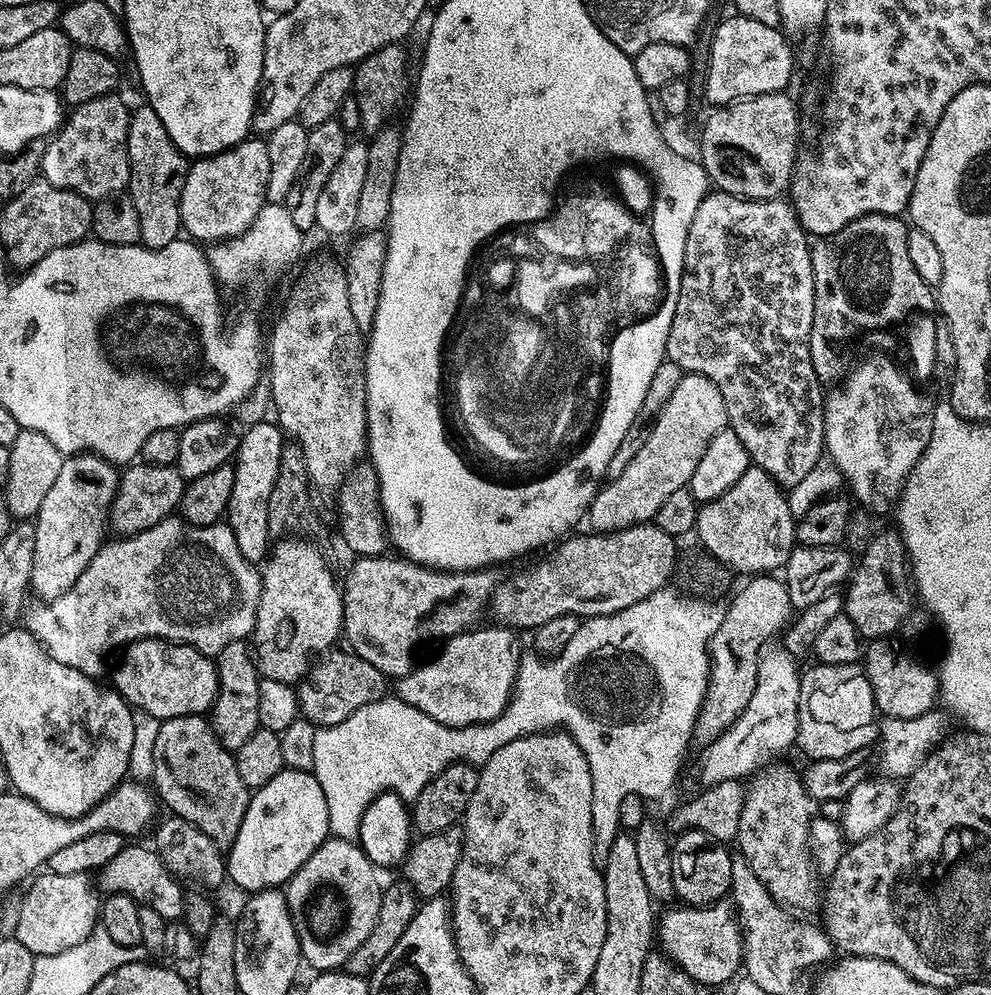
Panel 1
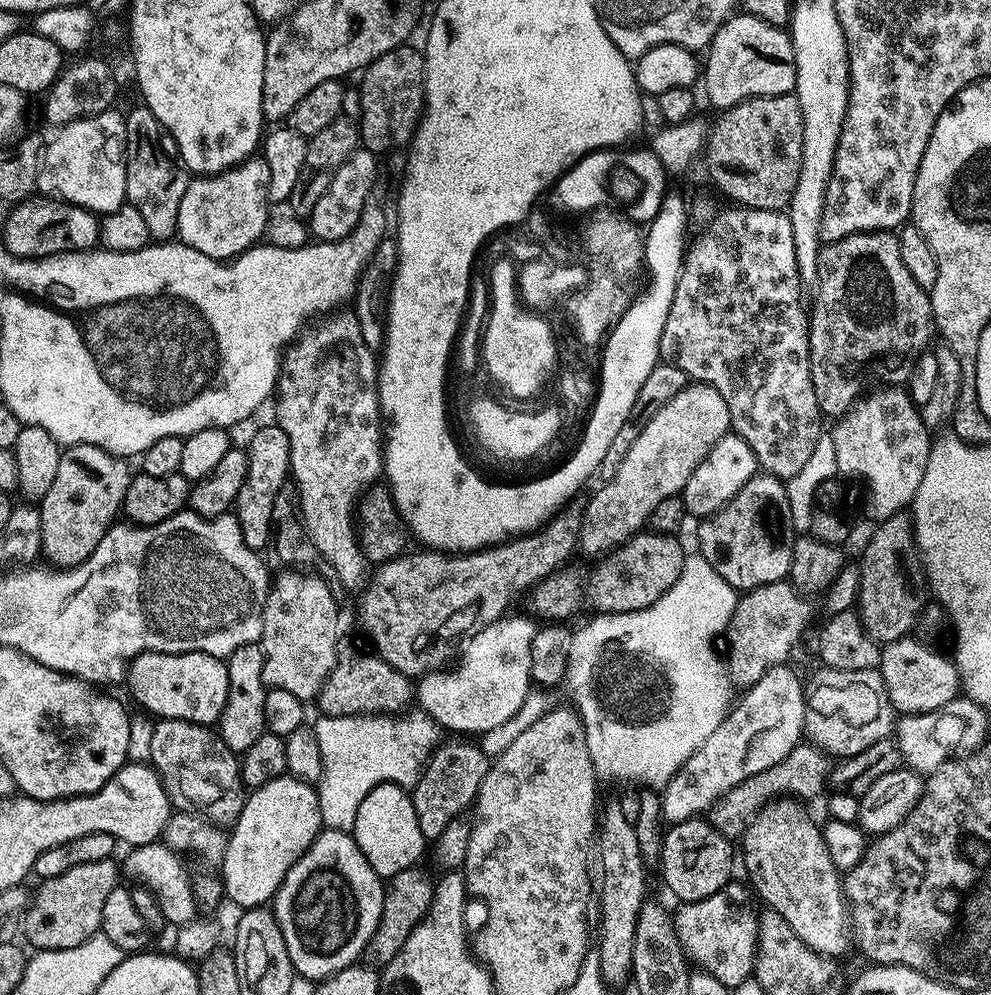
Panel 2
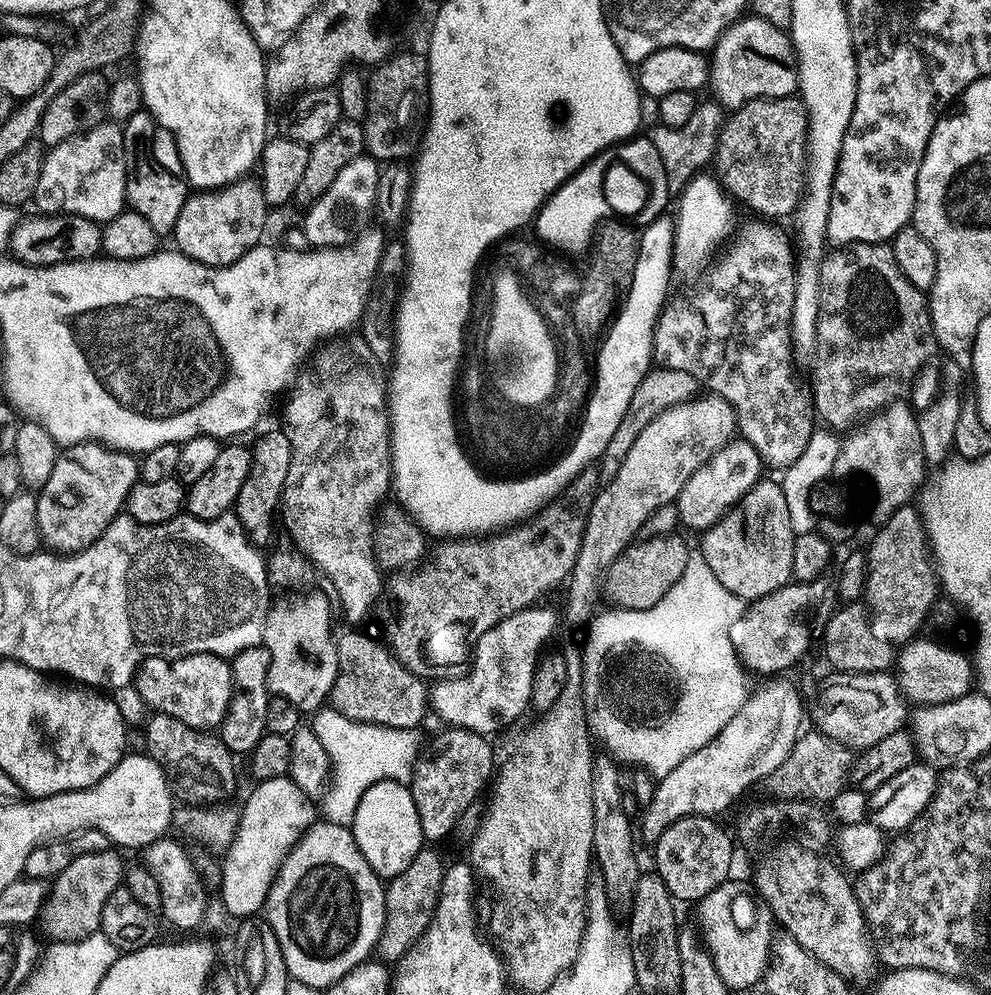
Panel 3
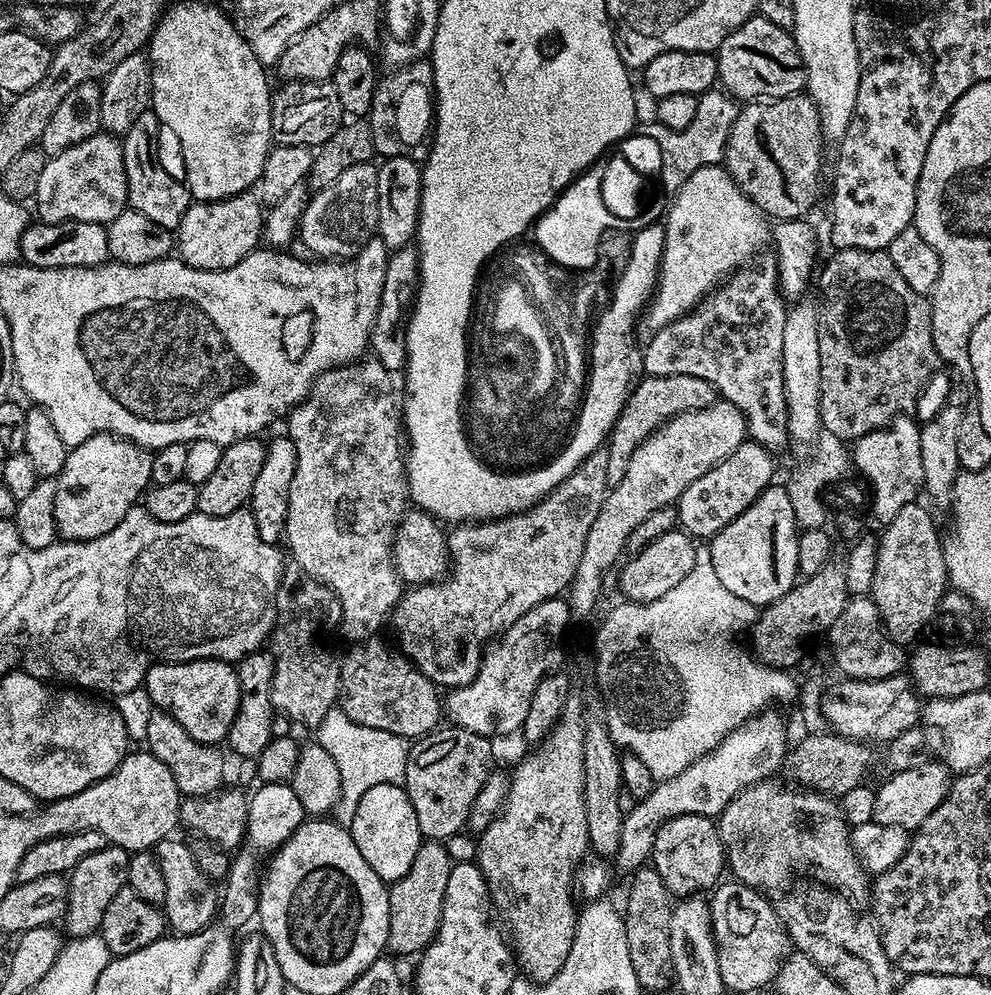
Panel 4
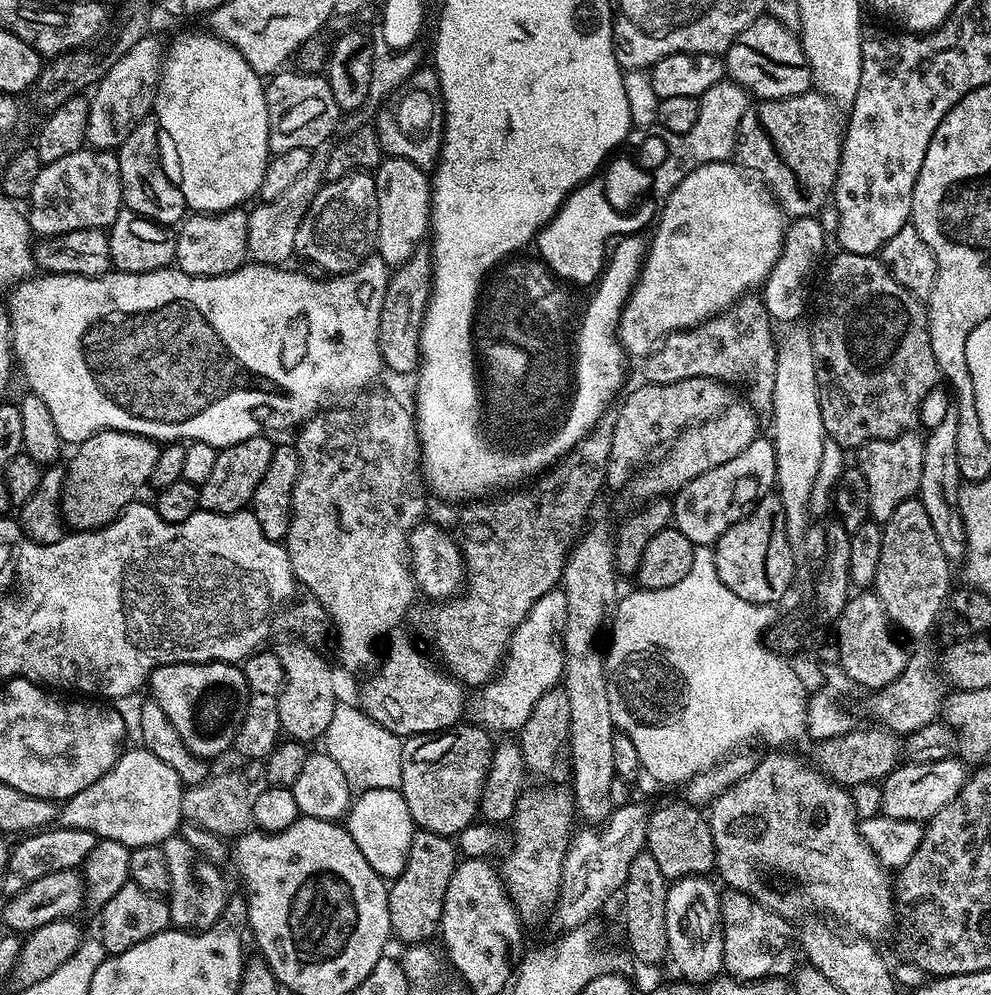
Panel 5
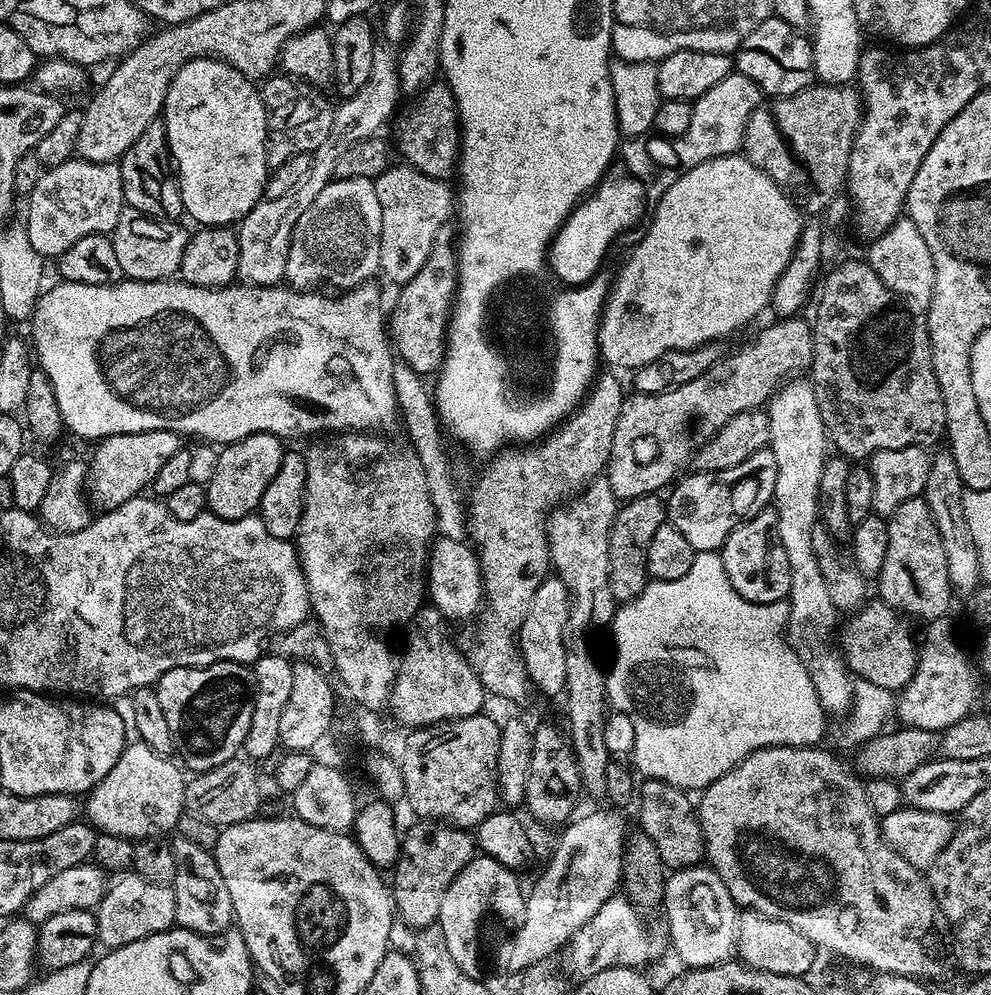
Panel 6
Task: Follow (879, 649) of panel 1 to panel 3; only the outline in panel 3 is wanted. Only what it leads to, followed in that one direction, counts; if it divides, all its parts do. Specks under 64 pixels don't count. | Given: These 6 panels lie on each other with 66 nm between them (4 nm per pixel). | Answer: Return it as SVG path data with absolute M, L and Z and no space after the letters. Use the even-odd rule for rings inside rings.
M913 638L894 656L894 679L900 695L912 706L941 704L969 695L974 684L973 663L960 652L931 638Z

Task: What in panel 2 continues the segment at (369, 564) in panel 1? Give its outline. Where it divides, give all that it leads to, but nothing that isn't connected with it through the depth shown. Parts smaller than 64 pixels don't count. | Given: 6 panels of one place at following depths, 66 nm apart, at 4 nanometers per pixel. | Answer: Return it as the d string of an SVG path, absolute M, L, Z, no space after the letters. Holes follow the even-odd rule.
M572 502L561 508L543 528L509 538L503 544L463 554L449 554L439 550L408 550L403 556L395 556L393 560L379 565L373 571L376 573L373 574L372 581L370 576L363 585L364 593L360 596L360 624L364 627L369 642L373 644L371 647L375 655L409 678L419 678L427 672L443 669L453 659L457 645L505 615L509 611L508 603L519 592L527 593L541 580L571 561L568 559L571 558L572 551L577 551L584 517L584 504L576 503Z

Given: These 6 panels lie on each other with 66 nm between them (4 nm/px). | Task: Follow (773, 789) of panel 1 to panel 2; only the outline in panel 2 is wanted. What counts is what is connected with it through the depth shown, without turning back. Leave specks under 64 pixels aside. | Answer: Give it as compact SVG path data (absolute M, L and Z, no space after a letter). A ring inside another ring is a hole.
M775 798L751 821L742 837L744 843L744 868L752 879L751 887L765 900L767 907L787 922L790 930L806 942L815 952L829 958L840 958L850 948L850 921L846 915L846 901L841 873L834 866L826 850L821 825L812 821L805 805L796 798Z

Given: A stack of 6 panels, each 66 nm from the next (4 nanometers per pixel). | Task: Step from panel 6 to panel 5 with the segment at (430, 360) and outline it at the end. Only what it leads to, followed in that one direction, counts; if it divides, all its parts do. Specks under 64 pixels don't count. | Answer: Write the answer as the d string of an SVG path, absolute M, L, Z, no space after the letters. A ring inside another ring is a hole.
M421 246L405 264L388 277L386 298L382 302L382 318L378 322L378 346L390 373L411 377L420 366L420 331L428 313L428 299L432 296L432 254Z

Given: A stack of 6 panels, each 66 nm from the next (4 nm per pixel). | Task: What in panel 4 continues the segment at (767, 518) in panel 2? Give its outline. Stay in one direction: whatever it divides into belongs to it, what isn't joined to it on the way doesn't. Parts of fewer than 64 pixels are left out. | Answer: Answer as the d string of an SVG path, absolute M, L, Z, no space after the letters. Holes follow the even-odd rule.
M773 482L734 518L717 536L711 537L707 545L710 550L710 562L714 562L714 574L722 581L722 586L730 590L738 598L757 606L767 606L782 598L782 594L795 588L800 576L798 566L798 525L794 518L794 502L790 502L790 494L783 483Z

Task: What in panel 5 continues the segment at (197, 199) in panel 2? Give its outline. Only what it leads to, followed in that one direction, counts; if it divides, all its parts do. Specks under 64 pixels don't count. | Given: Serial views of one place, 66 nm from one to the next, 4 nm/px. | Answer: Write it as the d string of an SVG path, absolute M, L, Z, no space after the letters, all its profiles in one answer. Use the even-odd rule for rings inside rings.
M243 207L229 212L189 215L176 232L175 267L191 276L221 276L244 267L249 259L248 215Z

